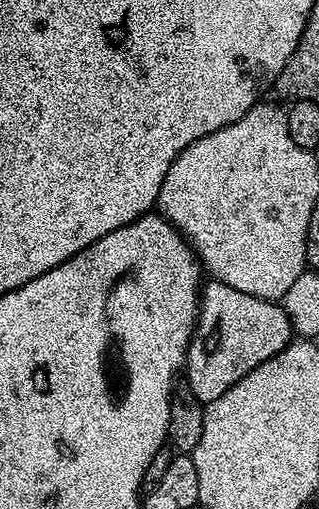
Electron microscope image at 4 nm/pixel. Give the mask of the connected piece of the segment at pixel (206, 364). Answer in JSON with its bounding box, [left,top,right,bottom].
[186,282,292,404]

